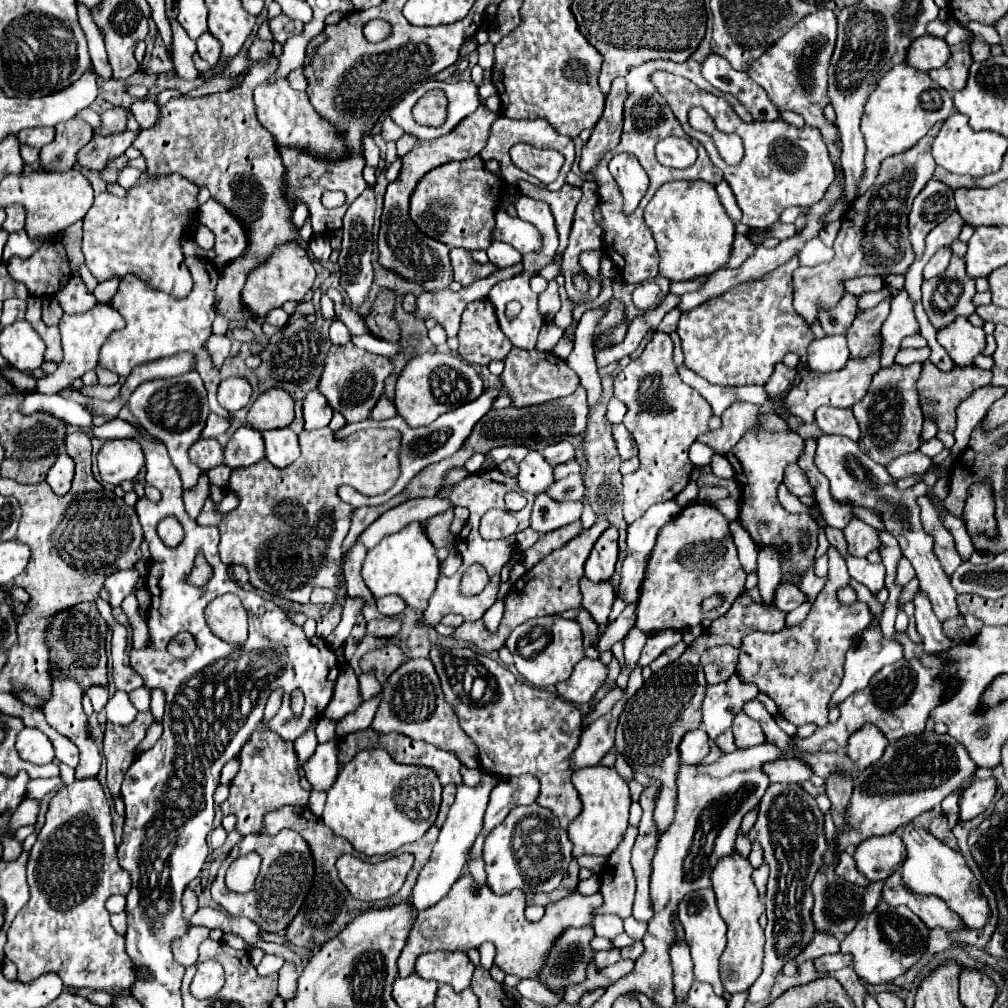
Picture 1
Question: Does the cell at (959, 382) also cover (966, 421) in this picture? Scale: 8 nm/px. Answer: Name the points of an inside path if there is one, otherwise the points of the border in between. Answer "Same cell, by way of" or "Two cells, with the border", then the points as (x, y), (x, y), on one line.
Two cells, with the border (953, 433), (956, 426), (956, 410), (958, 406), (969, 398), (975, 390), (990, 385)

